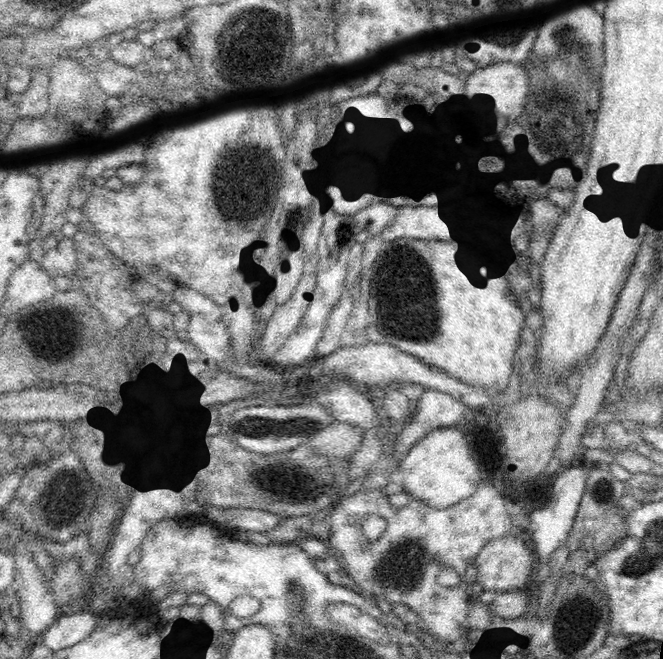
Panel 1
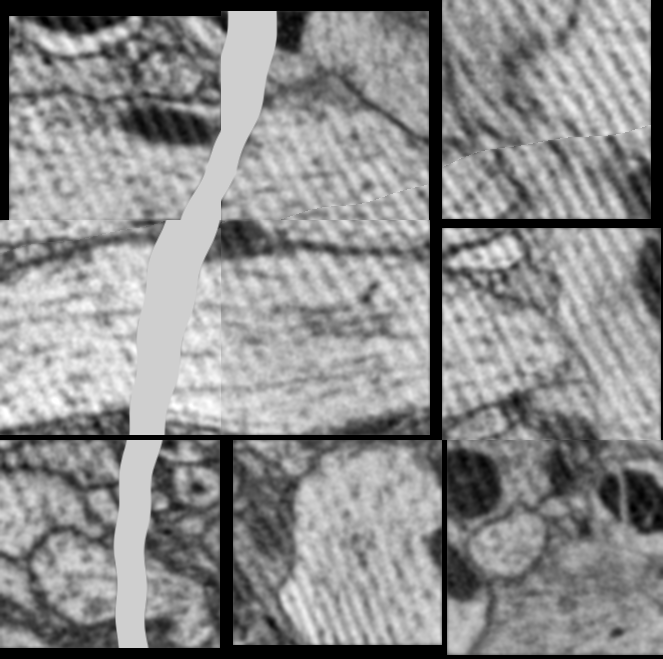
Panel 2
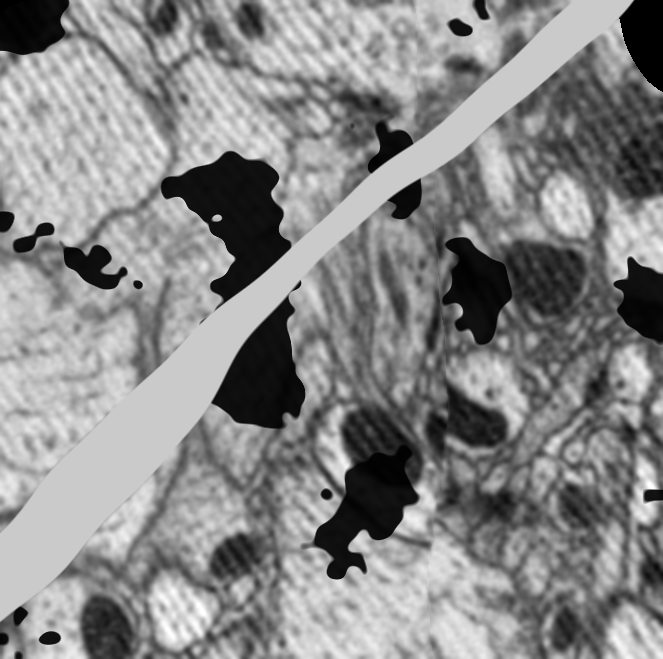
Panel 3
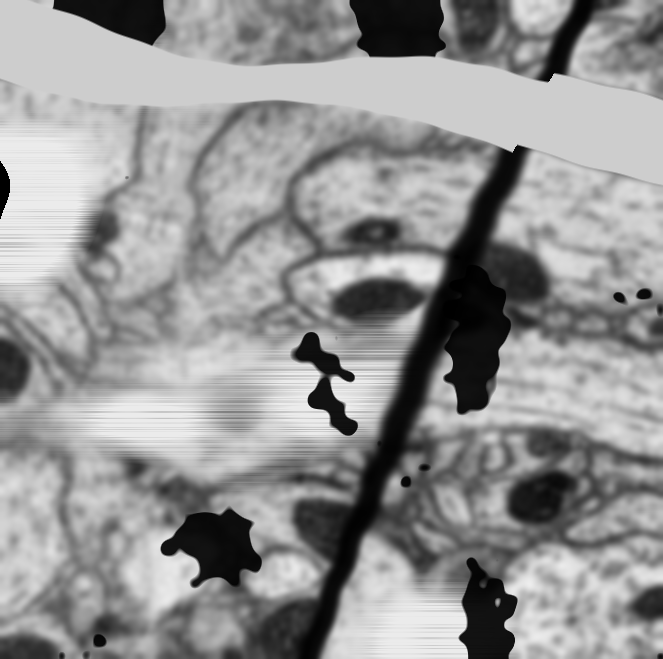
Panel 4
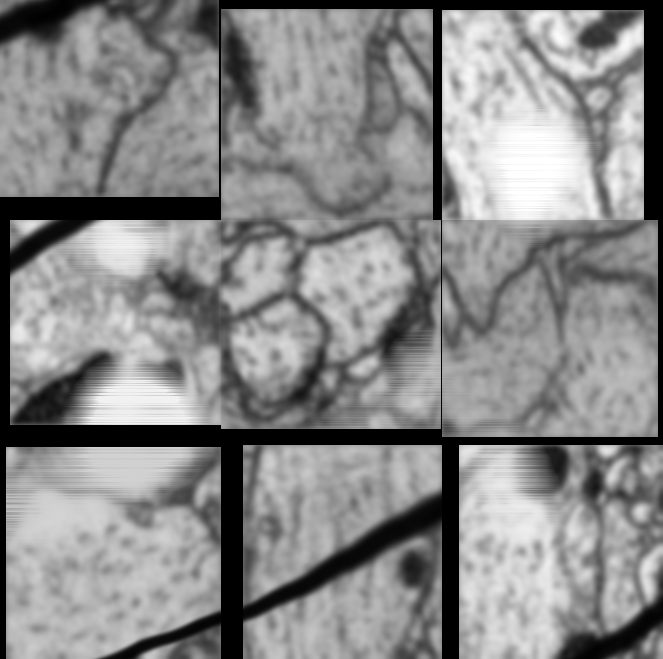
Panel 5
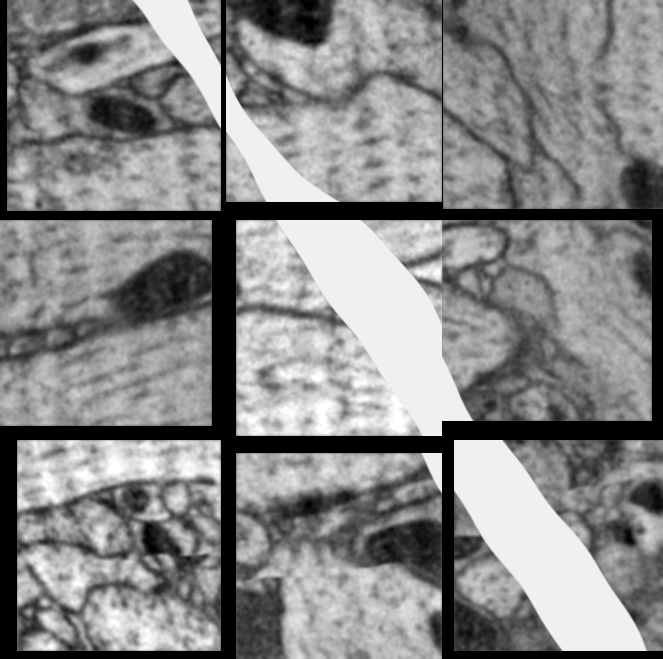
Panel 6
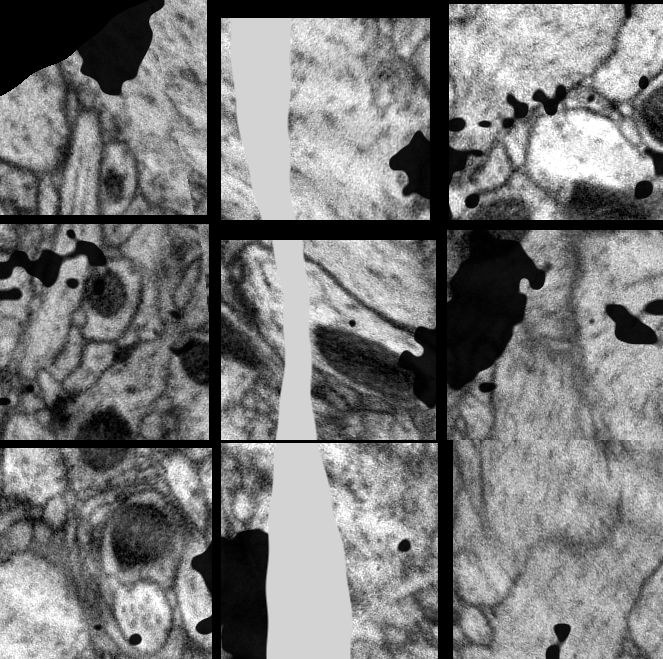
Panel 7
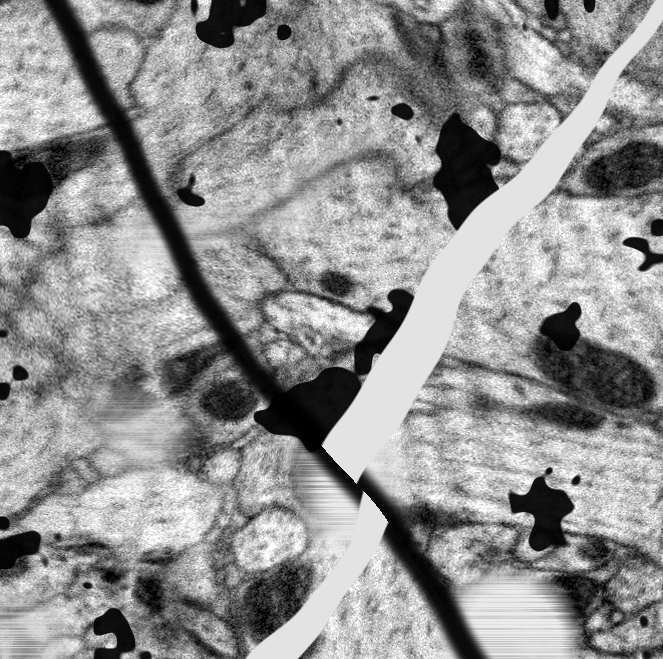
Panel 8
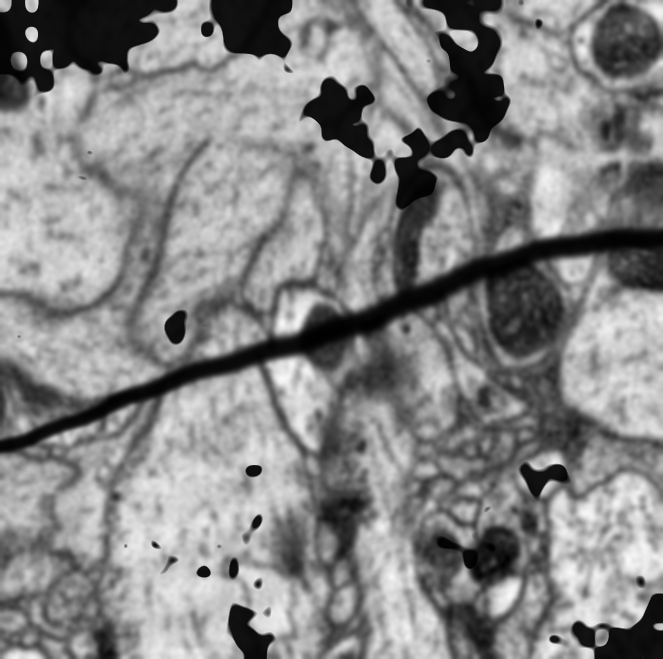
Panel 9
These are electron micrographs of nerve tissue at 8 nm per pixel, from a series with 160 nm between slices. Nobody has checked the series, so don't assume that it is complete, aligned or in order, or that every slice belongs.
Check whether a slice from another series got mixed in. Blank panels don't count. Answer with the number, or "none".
1

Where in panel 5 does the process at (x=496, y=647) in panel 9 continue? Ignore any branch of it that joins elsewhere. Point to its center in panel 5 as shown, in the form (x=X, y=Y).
(x=357, y=284)

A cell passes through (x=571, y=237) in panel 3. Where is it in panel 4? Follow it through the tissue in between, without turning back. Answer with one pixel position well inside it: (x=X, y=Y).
(x=281, y=572)

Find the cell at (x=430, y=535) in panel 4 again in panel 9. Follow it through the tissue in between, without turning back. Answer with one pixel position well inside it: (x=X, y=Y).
(x=629, y=596)

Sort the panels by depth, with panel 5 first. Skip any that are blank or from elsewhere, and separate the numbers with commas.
5, 2, 6, 8, 4, 9, 3, 7

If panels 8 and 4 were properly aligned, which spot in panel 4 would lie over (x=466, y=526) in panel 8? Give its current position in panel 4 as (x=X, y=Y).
(x=437, y=456)

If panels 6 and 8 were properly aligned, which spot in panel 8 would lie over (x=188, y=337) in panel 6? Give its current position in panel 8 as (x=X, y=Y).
(x=536, y=398)

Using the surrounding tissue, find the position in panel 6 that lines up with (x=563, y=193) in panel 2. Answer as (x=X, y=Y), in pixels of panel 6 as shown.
(x=569, y=199)

